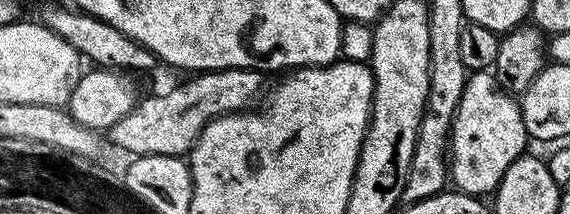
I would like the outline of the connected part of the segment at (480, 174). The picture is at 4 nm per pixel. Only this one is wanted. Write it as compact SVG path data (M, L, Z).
M493 71L470 72L460 106L450 124L449 183L469 196L489 197L504 178L504 170L527 151L526 144L528 137L521 103L498 85Z

